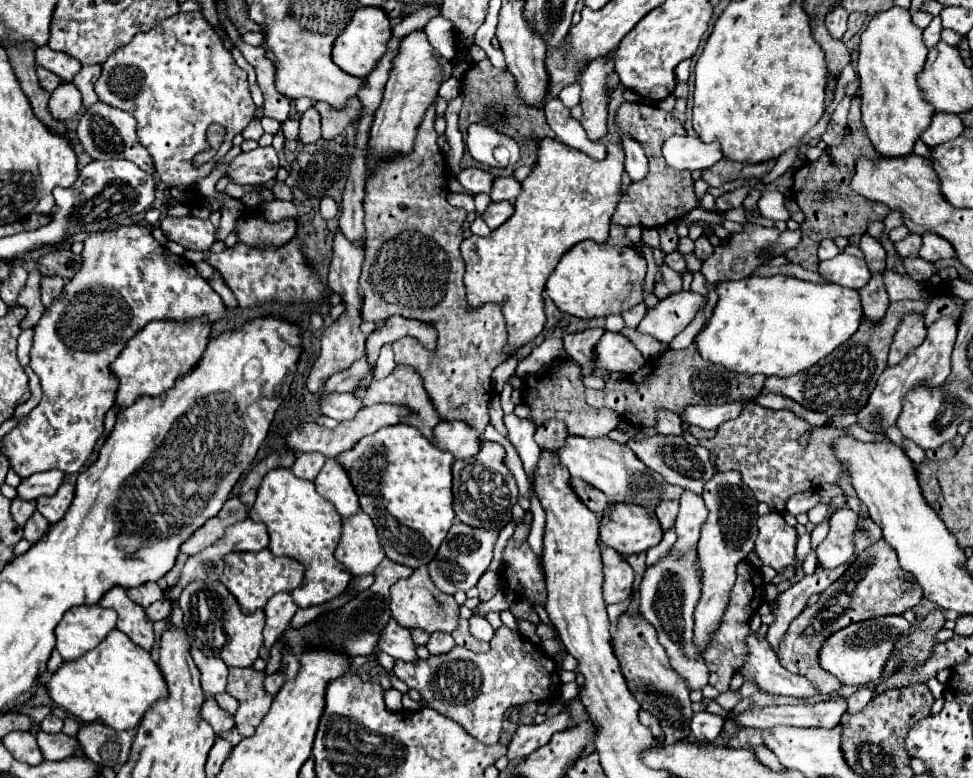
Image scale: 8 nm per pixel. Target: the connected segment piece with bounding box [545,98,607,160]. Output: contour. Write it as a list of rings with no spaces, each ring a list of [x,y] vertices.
[[[553,98],[545,104],[545,116],[549,120],[549,126],[557,134],[557,140],[587,154],[593,160],[603,160],[607,156],[603,142],[591,142],[587,134],[583,134],[583,126],[579,126],[577,120],[569,116],[569,108],[565,108],[559,98]]]

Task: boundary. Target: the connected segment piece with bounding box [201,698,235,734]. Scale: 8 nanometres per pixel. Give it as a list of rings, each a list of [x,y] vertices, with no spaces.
[[[207,698],[203,708],[201,708],[201,716],[213,726],[215,734],[223,734],[227,730],[231,730],[235,726],[235,720],[229,712],[225,712],[217,702],[215,698]]]

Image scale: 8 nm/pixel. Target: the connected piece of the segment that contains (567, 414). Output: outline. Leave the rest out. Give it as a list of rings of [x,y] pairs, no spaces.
[[[565,358],[565,360],[553,360],[549,364],[545,364],[541,370],[527,374],[523,378],[521,396],[523,396],[523,404],[527,404],[531,408],[529,420],[535,426],[541,426],[555,418],[555,420],[561,420],[565,424],[567,432],[573,436],[583,436],[583,438],[607,436],[621,422],[619,414],[615,414],[611,410],[597,410],[597,408],[587,406],[583,402],[583,390],[585,390],[585,386],[581,382],[579,366],[575,366],[573,360]]]

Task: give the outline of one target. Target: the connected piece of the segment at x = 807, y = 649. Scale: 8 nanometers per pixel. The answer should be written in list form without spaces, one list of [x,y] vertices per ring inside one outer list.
[[[881,538],[873,546],[865,548],[855,556],[855,562],[843,572],[839,580],[835,580],[827,590],[819,594],[817,604],[813,608],[805,608],[789,626],[785,632],[781,644],[779,644],[779,662],[793,674],[801,674],[809,678],[813,684],[819,686],[821,694],[831,694],[841,688],[839,680],[831,678],[825,670],[819,670],[819,646],[823,644],[823,638],[831,636],[833,632],[845,628],[851,622],[861,622],[877,616],[887,614],[901,614],[913,606],[919,604],[923,598],[923,590],[919,584],[911,582],[911,574],[907,574],[899,562],[895,550]]]

